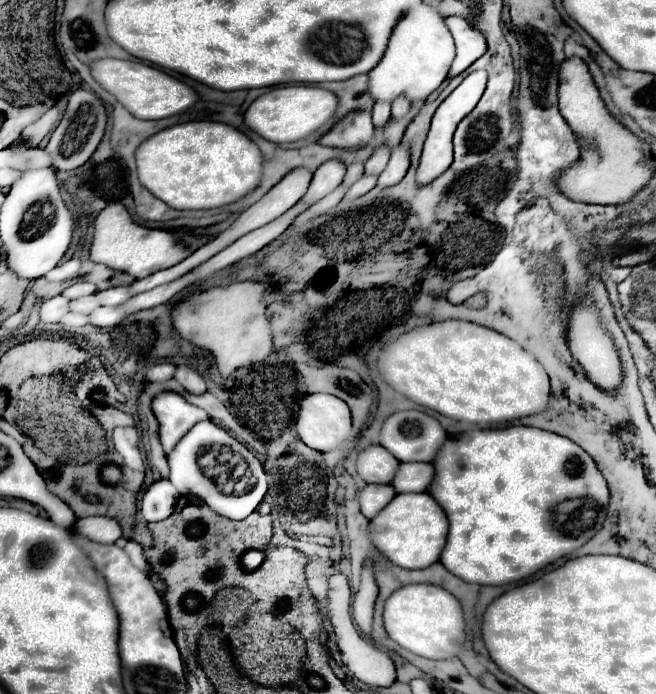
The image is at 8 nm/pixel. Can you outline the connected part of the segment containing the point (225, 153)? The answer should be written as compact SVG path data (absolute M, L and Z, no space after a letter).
M186 122L172 126L168 130L150 136L136 150L140 184L148 188L156 198L160 198L170 208L176 210L210 210L240 200L260 184L262 162L264 158L260 148L246 134L242 134L234 126L220 122Z

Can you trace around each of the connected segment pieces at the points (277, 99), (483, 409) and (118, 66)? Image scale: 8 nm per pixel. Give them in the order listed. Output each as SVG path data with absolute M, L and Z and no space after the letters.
M284 86L284 88L274 88L262 94L260 98L256 98L246 110L244 122L262 138L276 144L286 144L286 142L304 140L310 134L314 134L318 128L322 128L334 116L336 106L338 106L338 98L330 90L316 88L316 86Z
M464 320L434 322L402 334L382 348L378 370L386 384L412 402L462 422L502 424L548 408L550 380L542 364L504 334Z
M104 58L96 60L92 64L92 76L94 80L116 96L116 100L136 118L140 120L162 120L174 114L186 112L190 106L198 102L198 94L188 84L180 82L178 78L152 68L142 62L130 62L130 60L116 60L116 58Z

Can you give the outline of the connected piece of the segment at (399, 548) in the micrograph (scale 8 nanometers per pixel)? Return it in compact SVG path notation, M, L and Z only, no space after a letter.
M428 492L422 494L396 494L394 500L370 520L370 538L374 546L396 566L418 570L428 568L440 560L448 536L448 518L444 510Z

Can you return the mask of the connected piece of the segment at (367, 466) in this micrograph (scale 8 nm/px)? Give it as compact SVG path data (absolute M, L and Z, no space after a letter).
M370 446L358 454L358 474L368 484L390 484L400 462L384 448Z

